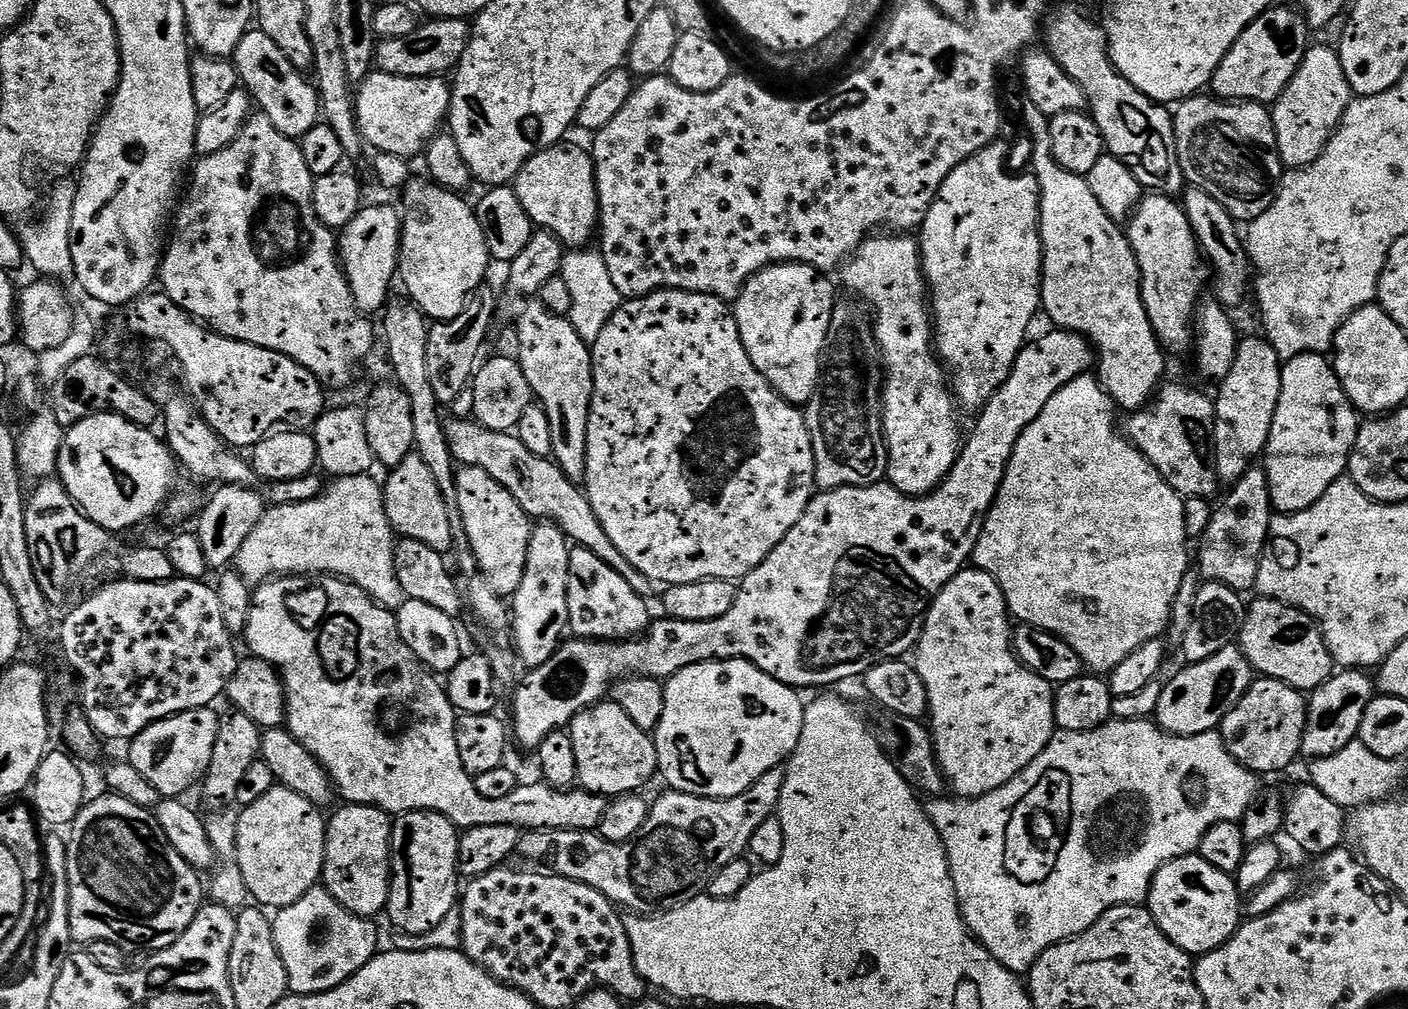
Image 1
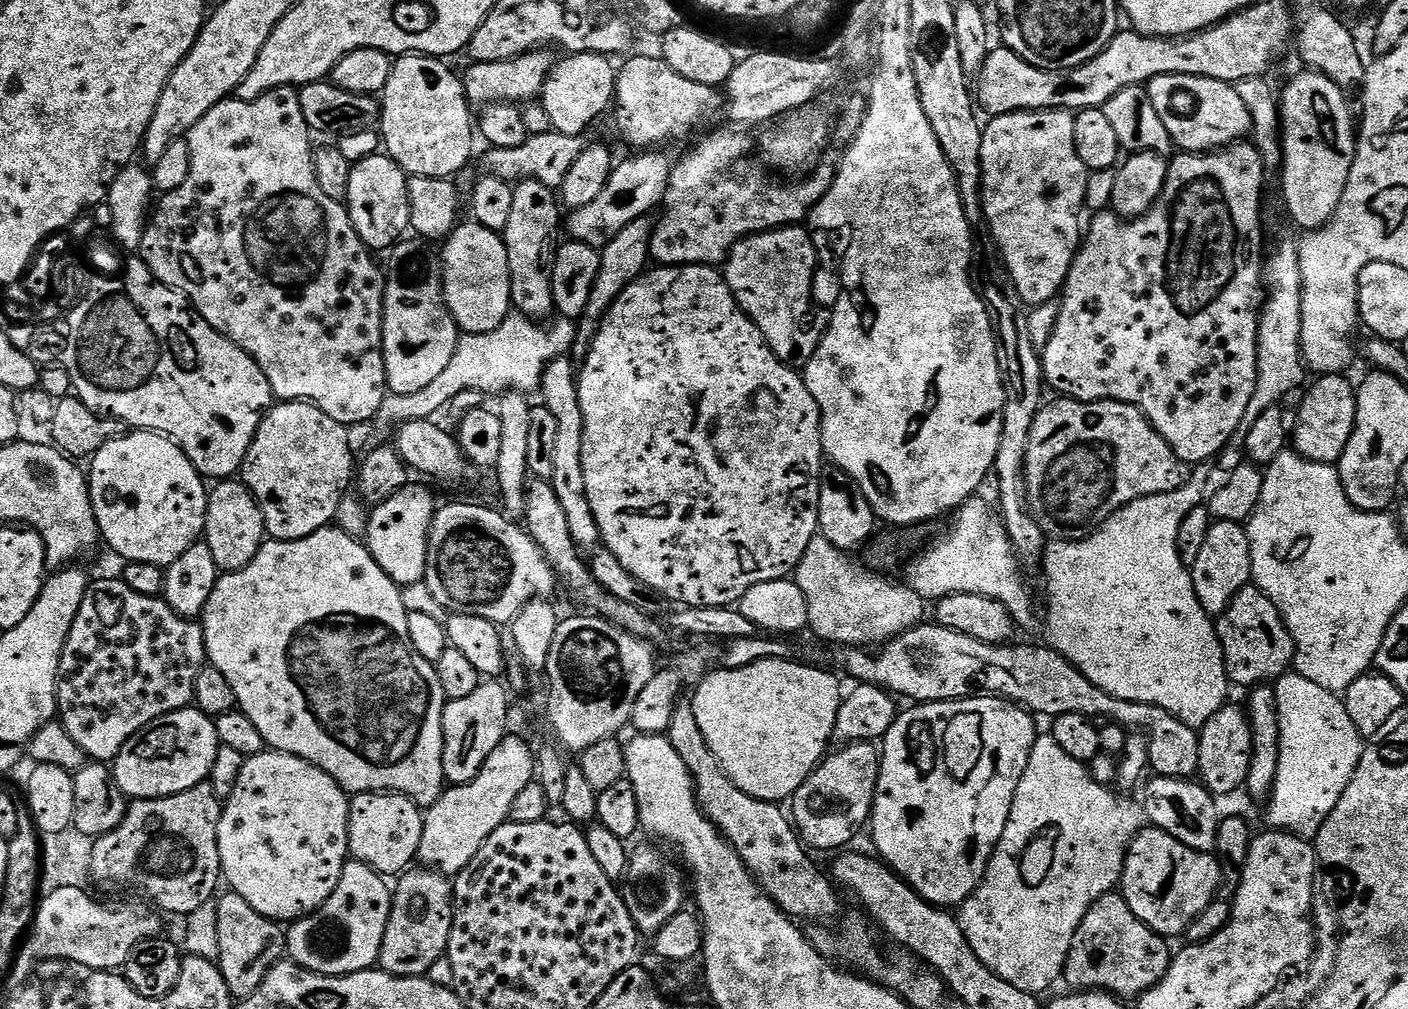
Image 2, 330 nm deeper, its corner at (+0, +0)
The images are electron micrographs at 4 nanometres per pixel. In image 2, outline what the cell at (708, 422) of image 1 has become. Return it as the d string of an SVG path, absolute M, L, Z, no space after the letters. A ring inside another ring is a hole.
M682 264L682 265L679 265L679 266L656 266L656 267L653 267L653 268L652 268L652 269L651 269L651 270L648 270L648 271L645 271L645 273L644 273L644 275L643 275L643 276L641 276L641 277L640 277L640 279L638 279L638 280L636 280L636 281L635 281L635 282L633 282L633 283L632 283L632 285L630 285L630 286L629 286L629 287L628 287L628 288L627 288L627 289L626 289L626 290L622 290L622 294L621 294L621 295L620 295L620 296L619 296L619 297L618 297L618 299L616 299L616 301L614 301L614 302L613 302L613 304L612 304L612 305L611 305L611 306L610 306L610 310L609 310L609 311L608 311L608 313L606 313L606 315L605 315L605 316L604 316L604 318L603 318L603 321L602 321L602 323L601 323L601 325L600 325L600 329L598 329L598 330L597 330L597 332L596 332L596 336L595 336L595 338L593 338L593 339L592 339L592 347L591 347L591 348L589 348L589 349L588 349L588 354L587 354L587 356L585 356L585 357L583 357L583 360L582 360L582 364L584 364L584 369L583 369L583 366L582 366L582 367L581 367L581 368L580 368L580 369L579 369L579 372L578 372L578 387L579 387L579 390L580 390L580 405L581 405L581 406L582 406L582 418L583 418L583 419L584 419L584 437L583 437L583 438L582 438L582 474L586 474L586 498L587 498L587 499L588 499L588 501L589 501L589 502L590 502L590 510L594 510L594 518L595 518L595 519L596 519L596 521L597 521L597 522L598 522L598 530L599 530L599 531L600 531L600 538L601 538L601 541L602 541L602 544L603 544L603 547L605 547L605 548L608 548L608 549L610 549L610 551L611 551L611 552L612 552L612 553L613 553L613 554L614 554L614 558L618 558L618 562L619 562L619 563L620 563L620 565L622 565L622 566L623 566L623 567L624 567L624 568L625 568L625 569L626 569L626 570L627 570L627 571L628 571L628 573L630 573L630 574L631 574L631 576L633 576L633 577L634 577L634 578L638 578L638 579L639 579L639 580L641 580L641 581L642 581L642 582L646 582L646 586L654 586L654 590L658 590L658 591L659 591L659 592L660 592L660 593L661 593L661 594L663 594L663 595L664 595L664 596L665 596L665 598L666 598L666 599L668 599L668 601L670 601L670 602L671 602L671 603L672 603L672 604L673 604L673 605L676 605L676 606L687 606L687 607L690 607L690 608L727 608L727 607L729 607L729 606L736 606L736 605L739 605L739 603L740 603L740 599L741 599L741 598L742 598L742 594L746 594L746 590L747 590L747 589L748 589L748 588L749 588L749 587L750 587L750 586L754 586L754 585L755 585L755 584L757 584L757 583L758 583L758 582L770 582L770 581L771 581L771 580L782 580L782 579L785 579L785 578L788 578L788 577L791 577L791 576L792 576L792 575L793 575L793 573L795 573L795 570L796 570L796 567L797 567L797 566L798 566L798 562L802 562L802 554L806 554L806 546L810 546L810 542L811 542L811 541L812 541L812 539L814 539L814 538L815 538L815 537L816 537L816 536L817 536L817 534L818 534L818 529L819 529L819 526L820 526L820 519L819 519L819 518L818 518L818 498L819 498L819 497L820 497L820 473L821 473L821 471L822 471L822 463L821 463L821 464L820 464L820 460L821 460L821 461L823 461L823 460L824 460L824 459L825 459L825 454L824 454L824 447L823 447L823 446L822 446L822 434L821 434L821 433L820 433L820 407L819 407L819 406L818 406L818 402L814 402L814 398L813 398L813 397L812 397L812 395L811 395L811 394L810 394L810 390L809 390L809 389L808 389L808 387L807 387L807 386L806 386L806 385L805 385L805 384L804 384L804 377L803 377L803 375L801 375L801 373L800 373L800 372L799 372L799 371L797 371L797 369L796 369L796 368L795 368L795 367L792 367L792 366L789 366L789 365L787 365L787 364L784 364L784 363L782 363L782 362L781 362L781 361L780 361L780 360L779 360L779 358L778 358L778 357L776 357L776 356L775 356L775 354L774 354L774 353L772 353L772 351L771 351L771 350L770 350L770 346L769 346L769 345L768 345L768 343L766 343L766 341L765 341L765 340L764 340L764 336L763 336L763 334L761 334L761 332L760 332L760 331L759 331L759 330L758 330L758 326L757 326L757 325L756 325L756 324L755 324L755 322L753 322L753 321L752 321L752 319L751 319L751 318L750 318L750 317L749 317L749 316L748 316L748 315L746 315L746 313L745 313L745 312L743 312L743 311L742 311L742 309L740 309L740 303L739 303L739 302L738 302L738 301L737 301L737 300L736 300L736 299L735 299L735 298L734 298L734 294L733 294L733 293L732 293L732 291L731 291L731 290L730 290L730 289L729 289L729 288L728 288L728 282L727 282L727 280L725 280L725 279L724 279L724 277L723 277L723 275L721 275L721 273L720 273L720 272L719 272L719 271L717 271L717 269L716 269L716 268L715 268L715 267L712 267L712 266L709 266L709 265L707 265L707 264Z

